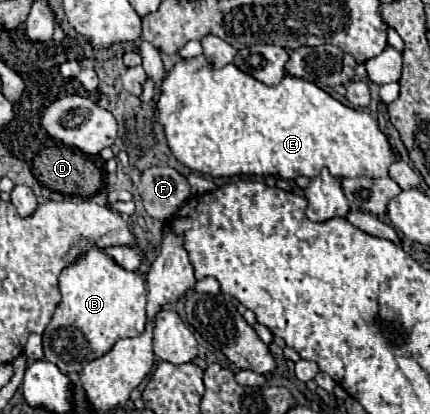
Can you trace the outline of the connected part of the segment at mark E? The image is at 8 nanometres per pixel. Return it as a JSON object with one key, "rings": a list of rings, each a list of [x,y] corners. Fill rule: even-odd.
{"rings":[[[204,54],[182,58],[166,74],[156,100],[156,120],[164,130],[172,154],[184,166],[214,178],[266,174],[278,174],[284,180],[294,180],[298,176],[314,178],[320,174],[322,166],[336,178],[380,178],[388,174],[388,166],[396,158],[386,136],[368,112],[348,108],[316,84],[296,76],[286,74],[280,84],[266,86],[238,70],[234,64],[226,64],[220,70],[212,68]]]}

